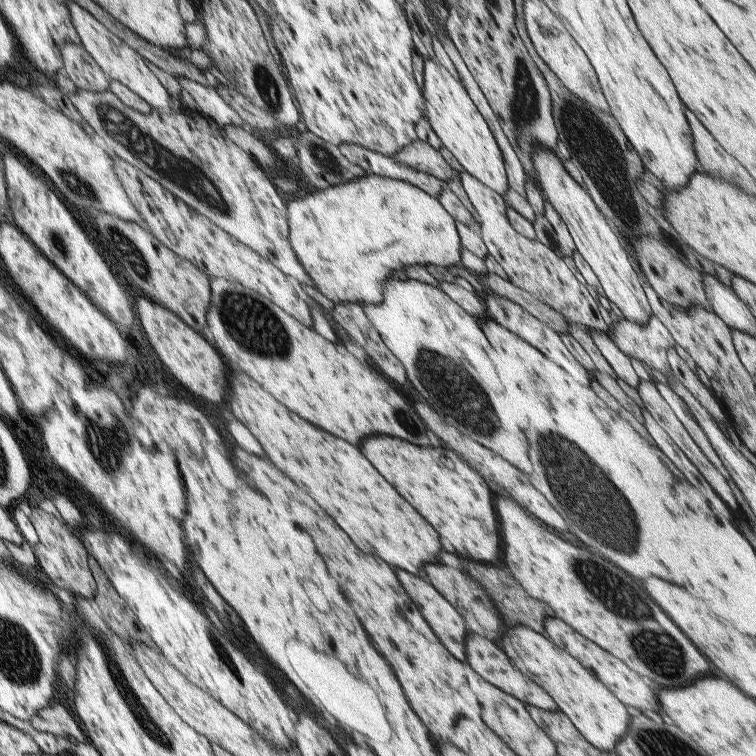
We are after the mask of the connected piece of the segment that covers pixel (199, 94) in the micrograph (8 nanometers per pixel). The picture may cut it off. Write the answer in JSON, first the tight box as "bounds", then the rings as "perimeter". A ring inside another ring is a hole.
{"bounds":[177,80,247,128],"perimeter":[[[177,80],[179,86],[197,102],[197,108],[203,112],[205,118],[211,118],[219,128],[221,126],[237,126],[247,128],[245,120],[217,94],[215,88],[205,88],[193,80]]]}

